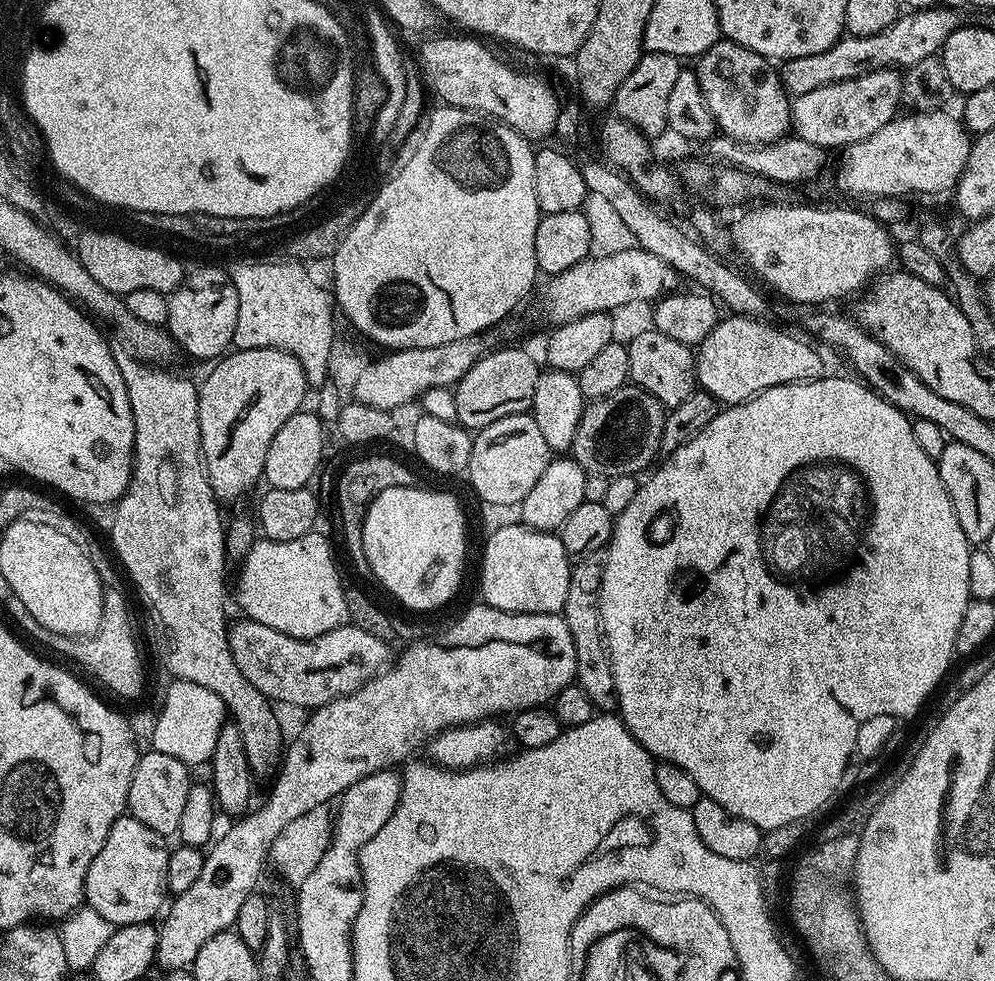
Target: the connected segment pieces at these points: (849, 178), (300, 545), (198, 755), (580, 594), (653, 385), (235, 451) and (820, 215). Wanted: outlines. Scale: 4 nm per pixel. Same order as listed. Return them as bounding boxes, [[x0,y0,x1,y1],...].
[[836,110,972,198],[236,530,349,640],[151,679,226,766],[562,555,617,714],[627,330,697,410],[198,348,310,500],[731,204,894,306]]

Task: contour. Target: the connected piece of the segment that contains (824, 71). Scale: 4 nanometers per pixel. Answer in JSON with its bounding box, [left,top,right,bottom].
[778,6,962,98]

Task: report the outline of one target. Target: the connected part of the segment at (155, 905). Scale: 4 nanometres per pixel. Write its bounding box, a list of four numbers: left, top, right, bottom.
[84,814,170,926]

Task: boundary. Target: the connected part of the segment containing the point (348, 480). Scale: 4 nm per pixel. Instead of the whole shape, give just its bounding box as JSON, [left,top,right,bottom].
[336,456,417,570]

